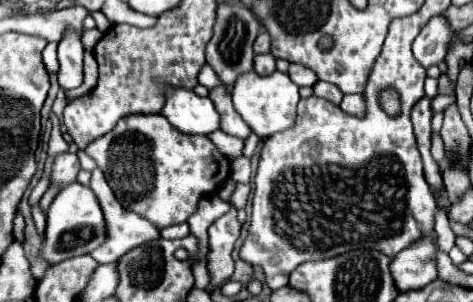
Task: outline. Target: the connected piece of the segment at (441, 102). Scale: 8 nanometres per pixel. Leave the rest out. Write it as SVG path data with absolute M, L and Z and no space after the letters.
M438 95L431 101L432 110L434 113L443 112L448 106L456 101L455 95Z

